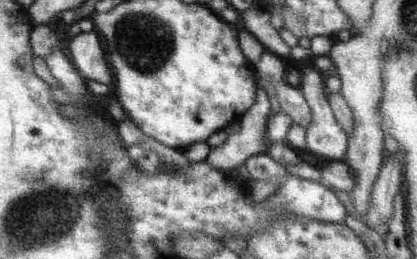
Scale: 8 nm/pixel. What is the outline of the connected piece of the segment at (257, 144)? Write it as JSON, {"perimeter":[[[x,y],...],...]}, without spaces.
{"perimeter":[[[259,86],[253,105],[237,120],[240,130],[227,135],[221,146],[209,148],[203,160],[205,164],[211,164],[211,168],[217,170],[232,171],[243,165],[249,156],[268,150],[265,132],[269,108],[271,108],[269,98]]]}

